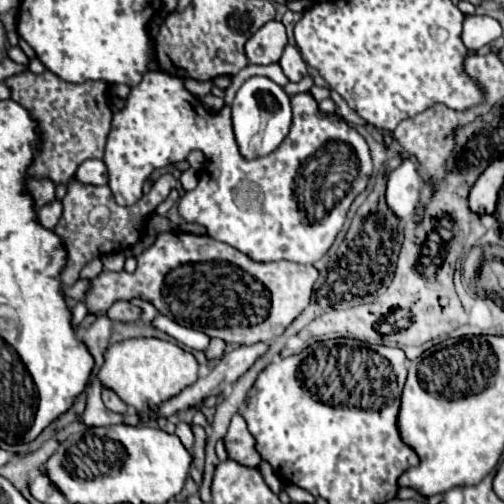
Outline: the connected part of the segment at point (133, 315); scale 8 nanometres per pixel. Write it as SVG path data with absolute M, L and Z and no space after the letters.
M116 301L116 303L106 311L106 315L108 315L112 321L132 323L132 321L138 321L138 319L140 319L140 309L134 307L132 303L128 303L128 301Z

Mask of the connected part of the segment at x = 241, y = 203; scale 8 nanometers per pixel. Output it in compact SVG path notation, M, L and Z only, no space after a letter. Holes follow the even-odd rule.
M148 71L146 77L142 77L142 81L130 89L124 109L112 117L112 127L106 141L106 153L102 161L108 167L110 175L108 185L116 197L116 203L134 205L143 196L144 183L154 169L183 161L190 151L200 147L200 151L206 155L206 177L198 181L198 187L194 191L186 193L180 199L178 213L184 221L206 227L208 237L236 247L254 261L280 261L280 259L296 263L318 261L330 249L338 231L342 229L348 207L358 197L358 193L366 189L372 173L372 159L362 135L356 129L348 127L338 115L322 113L310 93L298 93L292 97L292 113L294 113L292 127L282 145L268 157L246 161L240 157L238 145L234 141L228 105L222 111L212 113L202 105L200 99L192 97L184 89L184 81L180 77L162 71ZM306 161L308 161L306 167L308 207L300 211L298 201L294 197L294 187L296 177Z

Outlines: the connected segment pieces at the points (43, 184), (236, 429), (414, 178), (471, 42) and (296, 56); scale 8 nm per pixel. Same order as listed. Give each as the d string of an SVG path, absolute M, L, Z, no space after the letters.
M38 177L34 181L28 181L28 185L24 189L32 193L32 197L36 201L36 209L42 207L44 203L50 203L54 199L54 191L56 191L56 187L50 185L50 181L38 181Z
M236 413L230 421L230 427L224 435L224 445L228 459L238 461L238 465L250 465L250 469L260 469L262 457L256 451L254 437L248 431L248 425L240 413Z
M404 159L398 169L388 175L388 189L386 189L386 203L388 207L400 217L410 217L420 203L420 189L424 181L418 177L418 167Z
M468 15L462 27L462 41L468 49L480 49L502 35L502 27L488 15Z
M286 45L284 47L284 53L282 53L282 57L280 57L278 63L280 63L284 75L290 81L300 81L308 73L304 59L302 59L302 55L298 53L298 49L294 45Z

